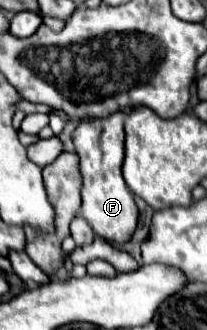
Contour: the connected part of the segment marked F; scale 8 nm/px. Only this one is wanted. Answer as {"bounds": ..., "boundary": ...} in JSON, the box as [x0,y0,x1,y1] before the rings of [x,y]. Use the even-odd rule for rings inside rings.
{"bounds":[73,114,139,246],"boundary":[[[111,114],[107,118],[97,118],[91,122],[81,122],[73,132],[73,144],[77,148],[81,160],[81,174],[83,174],[83,206],[81,214],[93,232],[109,244],[121,246],[131,240],[139,210],[131,190],[127,188],[121,166],[123,166],[123,114]]]}

